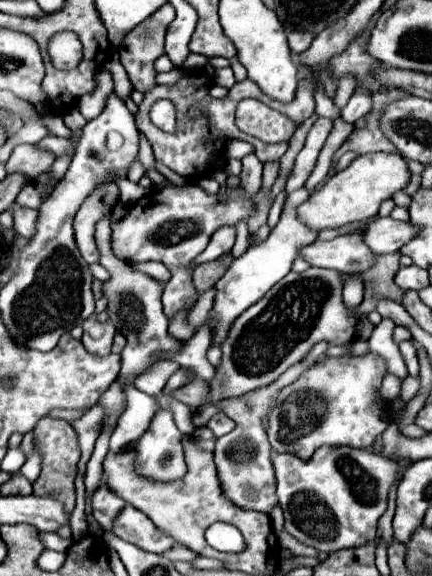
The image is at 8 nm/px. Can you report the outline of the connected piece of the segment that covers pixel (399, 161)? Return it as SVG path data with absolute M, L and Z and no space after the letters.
M369 153L357 157L347 169L335 173L325 185L315 189L309 199L297 209L297 217L313 231L339 229L353 221L375 217L383 199L389 199L395 191L403 189L409 181L407 159L391 153Z

